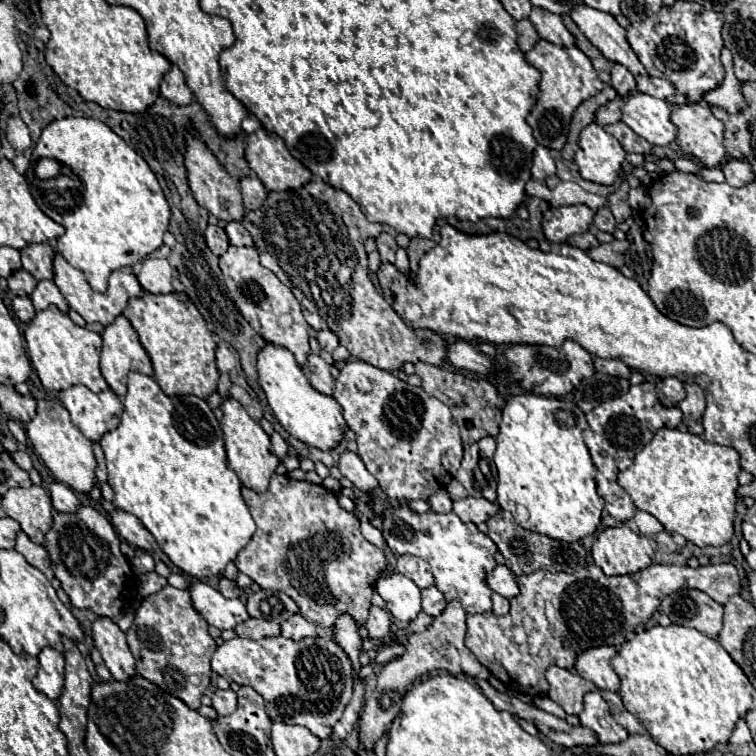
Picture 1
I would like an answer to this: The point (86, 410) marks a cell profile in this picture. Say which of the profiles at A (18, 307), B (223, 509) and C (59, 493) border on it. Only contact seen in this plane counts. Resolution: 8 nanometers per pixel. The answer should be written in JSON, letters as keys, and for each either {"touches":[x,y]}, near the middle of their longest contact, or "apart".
{"A":"apart","B":{"touches":[117,425]},"C":"apart"}

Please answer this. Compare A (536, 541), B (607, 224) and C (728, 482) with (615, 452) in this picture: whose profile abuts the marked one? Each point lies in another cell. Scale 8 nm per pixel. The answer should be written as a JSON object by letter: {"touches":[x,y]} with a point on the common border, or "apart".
{"A":"apart","B":"apart","C":{"touches":[632,462]}}

